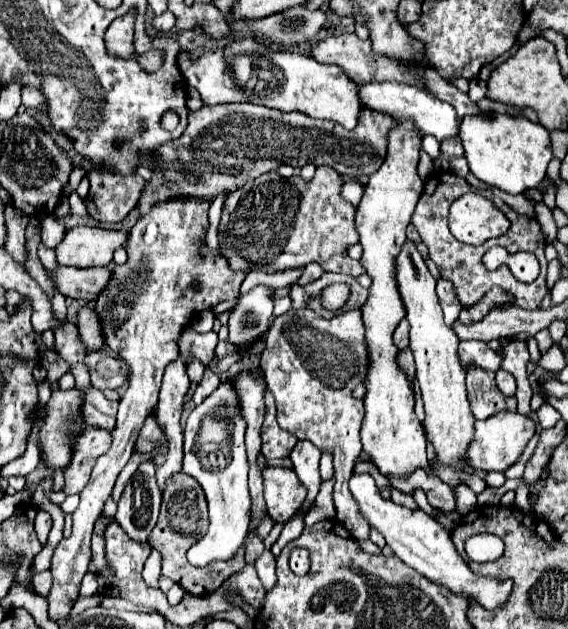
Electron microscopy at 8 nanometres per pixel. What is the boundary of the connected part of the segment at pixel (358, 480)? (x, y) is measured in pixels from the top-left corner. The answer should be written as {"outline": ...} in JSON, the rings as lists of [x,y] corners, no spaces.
{"outline":[[[353,474],[349,480],[349,490],[355,496],[355,500],[359,502],[361,512],[363,512],[363,516],[367,516],[369,524],[383,534],[387,544],[395,550],[395,554],[407,566],[415,568],[419,574],[427,576],[429,580],[447,586],[451,592],[455,592],[467,600],[475,598],[479,604],[483,604],[489,610],[497,608],[499,604],[503,604],[503,600],[507,600],[507,596],[511,594],[511,588],[513,588],[511,580],[499,582],[499,580],[475,576],[473,572],[469,572],[465,560],[457,554],[449,532],[439,522],[435,522],[429,514],[425,514],[423,510],[403,508],[403,506],[395,504],[393,500],[383,500],[371,474]]]}

